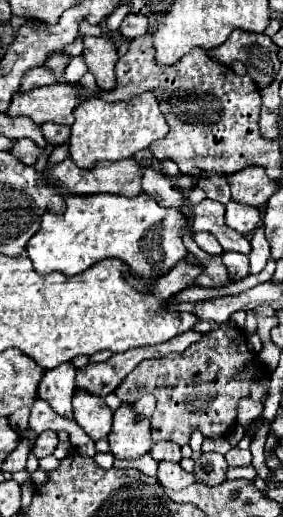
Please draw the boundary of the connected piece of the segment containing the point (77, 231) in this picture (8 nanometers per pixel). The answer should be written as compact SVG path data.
M119 194L65 196L65 212L45 212L25 252L33 260L37 272L63 272L67 276L79 274L99 260L119 258L137 276L143 276L143 284L135 284L137 290L143 290L147 280L165 274L177 260L189 254L183 244L185 222L187 216L179 208L165 208L147 194L137 194L133 198Z

